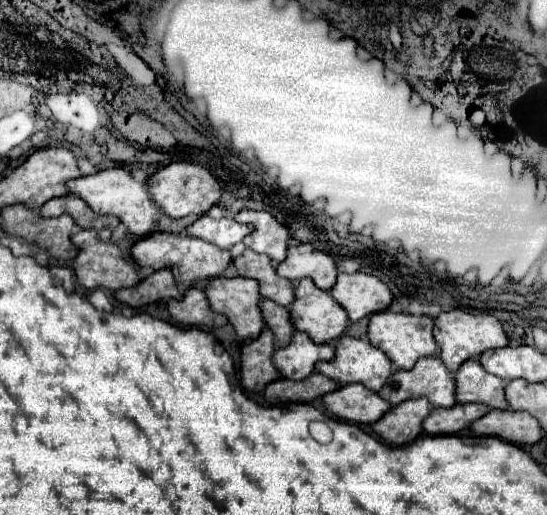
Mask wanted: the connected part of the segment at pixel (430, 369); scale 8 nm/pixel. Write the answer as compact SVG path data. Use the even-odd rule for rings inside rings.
M423 357L409 371L395 371L385 387L379 391L391 405L413 397L427 397L435 407L453 407L455 399L455 377L443 365L439 357Z

